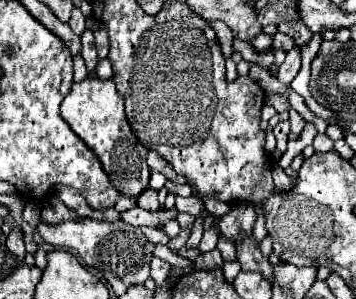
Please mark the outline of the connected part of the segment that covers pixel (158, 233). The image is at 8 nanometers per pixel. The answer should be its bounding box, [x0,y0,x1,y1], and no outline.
[140,226,167,244]

